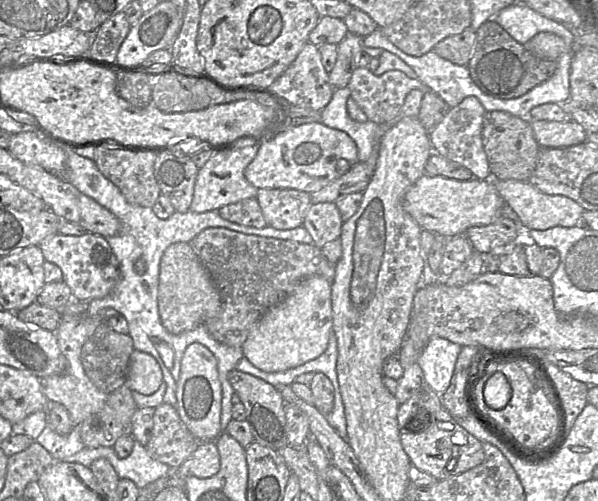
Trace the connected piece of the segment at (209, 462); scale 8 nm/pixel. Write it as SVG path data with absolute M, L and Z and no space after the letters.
M216 441L202 442L189 458L178 468L167 475L194 476L197 478L210 478L220 469L220 455Z

